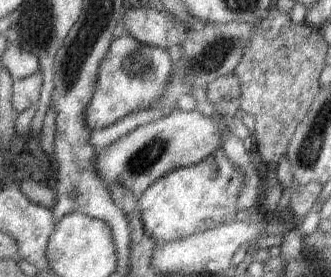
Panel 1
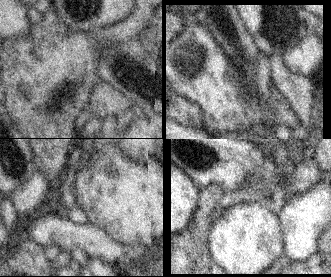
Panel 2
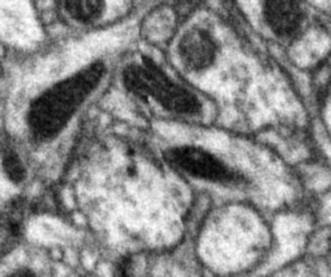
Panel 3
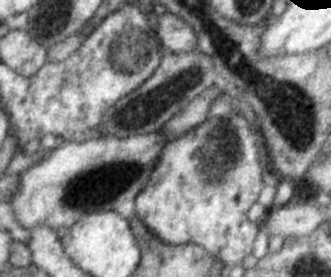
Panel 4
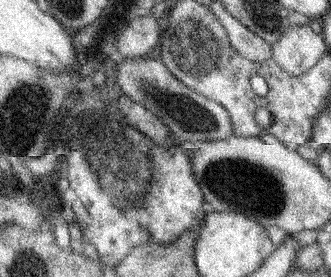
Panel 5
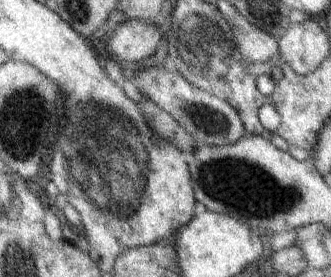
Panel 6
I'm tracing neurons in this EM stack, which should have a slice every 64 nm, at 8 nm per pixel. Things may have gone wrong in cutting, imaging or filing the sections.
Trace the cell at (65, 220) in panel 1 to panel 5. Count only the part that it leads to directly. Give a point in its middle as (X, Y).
(230, 247)

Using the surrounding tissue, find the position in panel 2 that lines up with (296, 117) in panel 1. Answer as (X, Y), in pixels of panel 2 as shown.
(31, 122)

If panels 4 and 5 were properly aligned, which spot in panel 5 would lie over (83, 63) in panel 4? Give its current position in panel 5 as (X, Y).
(239, 63)

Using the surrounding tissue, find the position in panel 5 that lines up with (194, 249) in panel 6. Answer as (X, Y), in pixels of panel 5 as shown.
(202, 249)

